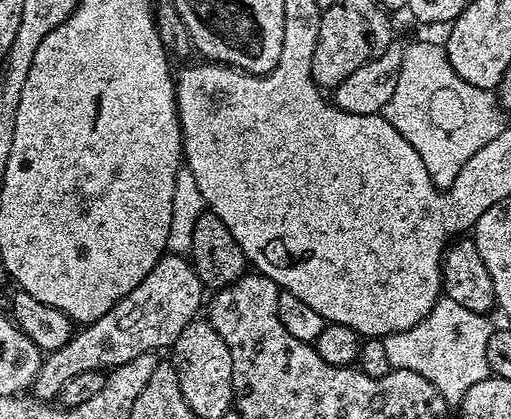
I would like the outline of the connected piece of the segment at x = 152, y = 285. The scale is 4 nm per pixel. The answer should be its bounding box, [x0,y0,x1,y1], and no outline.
[31,253,206,401]

